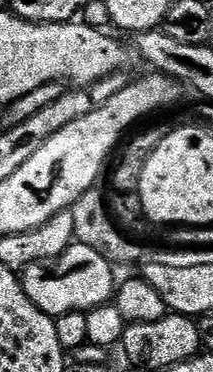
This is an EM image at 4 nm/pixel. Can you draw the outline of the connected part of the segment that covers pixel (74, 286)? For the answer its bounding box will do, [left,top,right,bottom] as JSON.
[20,242,116,318]

